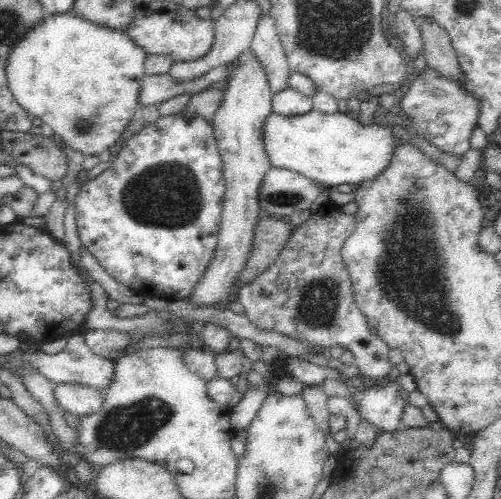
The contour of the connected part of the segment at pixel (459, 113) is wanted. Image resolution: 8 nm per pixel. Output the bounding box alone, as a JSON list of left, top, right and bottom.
[398,65,479,157]

